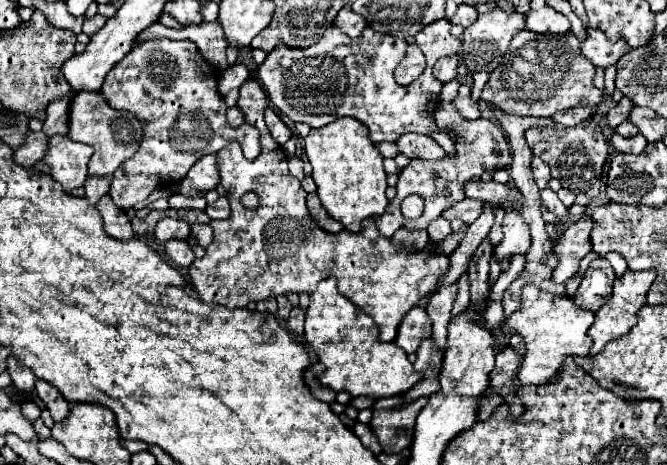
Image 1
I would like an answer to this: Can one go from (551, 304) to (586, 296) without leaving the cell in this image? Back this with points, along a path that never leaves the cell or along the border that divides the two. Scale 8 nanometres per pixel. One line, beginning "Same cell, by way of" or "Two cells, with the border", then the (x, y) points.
Two cells, with the border (568, 297), (577, 307), (592, 311), (594, 314)

